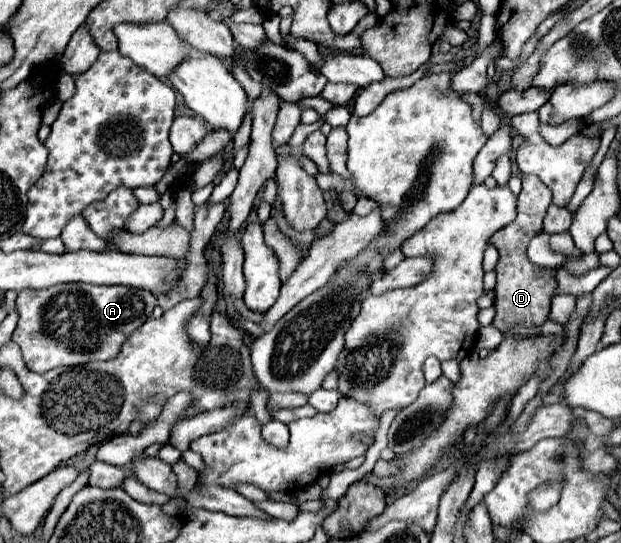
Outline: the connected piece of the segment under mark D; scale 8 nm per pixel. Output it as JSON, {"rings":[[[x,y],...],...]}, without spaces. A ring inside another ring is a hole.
{"rings":[[[522,175],[522,191],[518,195],[518,217],[510,225],[496,231],[490,239],[490,243],[496,245],[500,251],[500,261],[496,265],[498,283],[494,289],[496,291],[496,301],[494,301],[496,317],[492,325],[502,333],[506,333],[510,327],[518,323],[530,327],[530,325],[542,325],[548,319],[550,297],[556,289],[556,277],[548,269],[542,269],[530,263],[530,259],[526,257],[526,247],[530,239],[536,233],[540,233],[542,219],[550,203],[552,203],[552,191],[544,183],[540,183],[534,175]]]}

